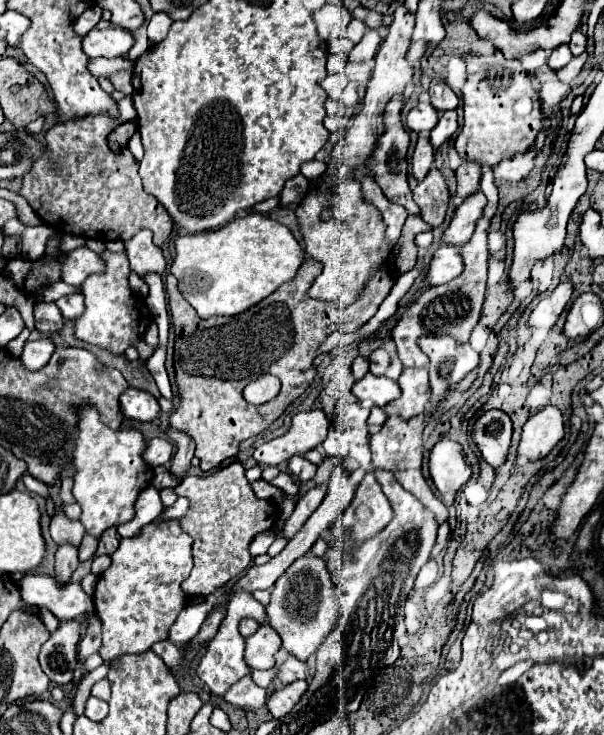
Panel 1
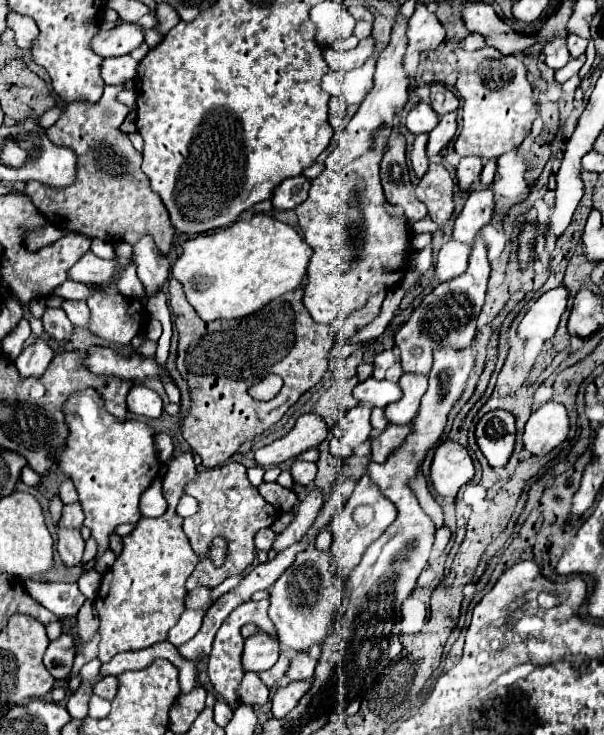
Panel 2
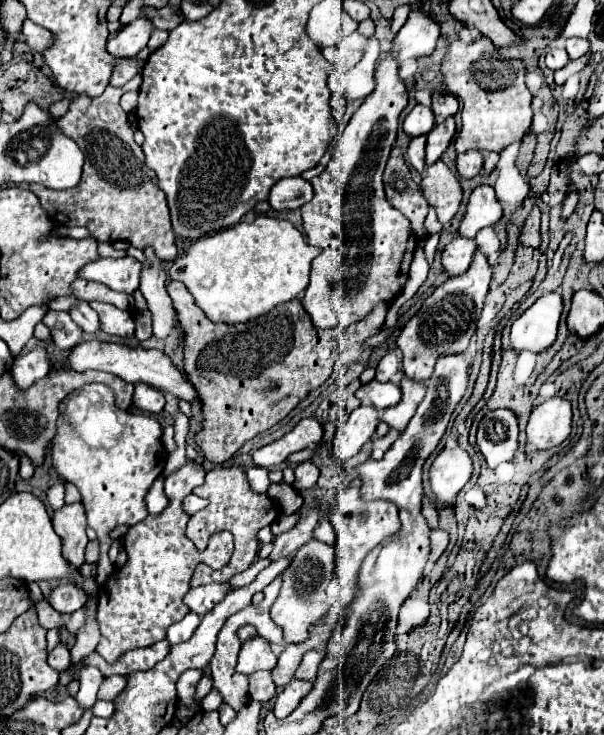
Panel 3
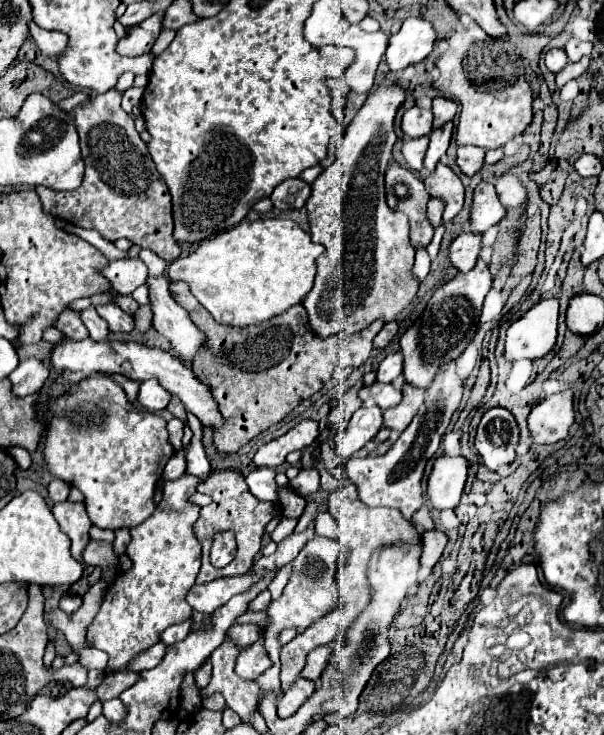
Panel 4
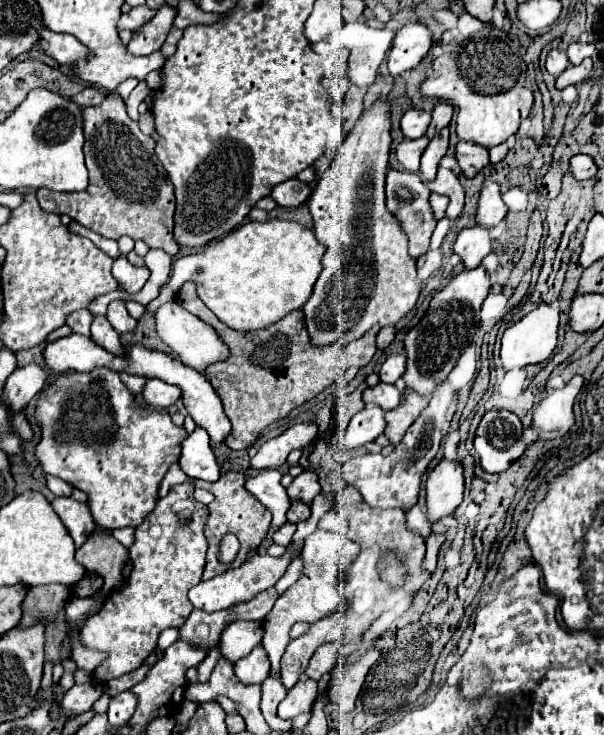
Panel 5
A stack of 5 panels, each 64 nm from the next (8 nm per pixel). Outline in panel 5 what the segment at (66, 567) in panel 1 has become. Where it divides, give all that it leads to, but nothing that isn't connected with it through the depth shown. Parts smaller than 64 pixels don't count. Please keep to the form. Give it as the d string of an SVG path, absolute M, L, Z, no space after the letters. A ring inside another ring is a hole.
M60 496L60 498L54 498L52 508L56 510L60 520L68 528L68 532L74 538L76 546L82 546L86 542L86 538L92 534L92 530L96 528L94 520L90 516L88 504L76 502L70 496Z

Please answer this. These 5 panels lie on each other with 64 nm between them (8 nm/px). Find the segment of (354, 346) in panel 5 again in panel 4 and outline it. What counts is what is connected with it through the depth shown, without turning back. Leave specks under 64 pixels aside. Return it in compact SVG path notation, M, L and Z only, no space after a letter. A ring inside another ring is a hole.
M172 282L170 294L182 308L190 312L194 324L206 332L210 342L210 350L202 356L204 360L194 360L192 370L202 382L210 386L226 420L226 424L214 434L214 444L220 452L236 452L262 430L278 424L302 400L316 394L324 382L330 380L338 366L362 366L374 348L374 336L384 326L384 320L376 320L354 338L332 336L322 340L308 332L310 326L306 310L302 304L296 304L276 316L276 320L264 322L260 326L232 328L218 324L210 312L198 304L186 282ZM252 342L254 346L248 346Z

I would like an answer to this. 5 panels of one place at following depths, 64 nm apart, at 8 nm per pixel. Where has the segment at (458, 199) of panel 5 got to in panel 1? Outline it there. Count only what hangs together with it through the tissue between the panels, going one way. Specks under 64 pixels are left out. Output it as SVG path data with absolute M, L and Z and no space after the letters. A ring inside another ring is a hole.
M430 168L428 176L418 182L414 188L414 200L422 210L422 218L430 226L440 226L444 222L448 202L450 202L450 192L448 192L448 180L438 168Z

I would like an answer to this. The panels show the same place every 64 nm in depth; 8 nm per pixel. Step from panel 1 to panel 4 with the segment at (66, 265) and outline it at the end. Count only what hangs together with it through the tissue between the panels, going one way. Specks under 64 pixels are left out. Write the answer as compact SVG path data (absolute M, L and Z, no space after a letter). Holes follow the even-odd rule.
M126 258L110 262L102 274L110 280L112 288L120 294L132 294L148 278L148 268L140 258Z

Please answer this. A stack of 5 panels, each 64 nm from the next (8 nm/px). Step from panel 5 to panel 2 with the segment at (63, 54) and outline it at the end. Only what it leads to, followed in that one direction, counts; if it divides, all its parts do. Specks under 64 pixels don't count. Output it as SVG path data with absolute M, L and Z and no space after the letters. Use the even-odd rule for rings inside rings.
M10 12L8 26L16 32L16 44L20 48L28 48L30 40L34 40L34 36L38 36L38 26L34 24L34 20L30 20L30 16Z

